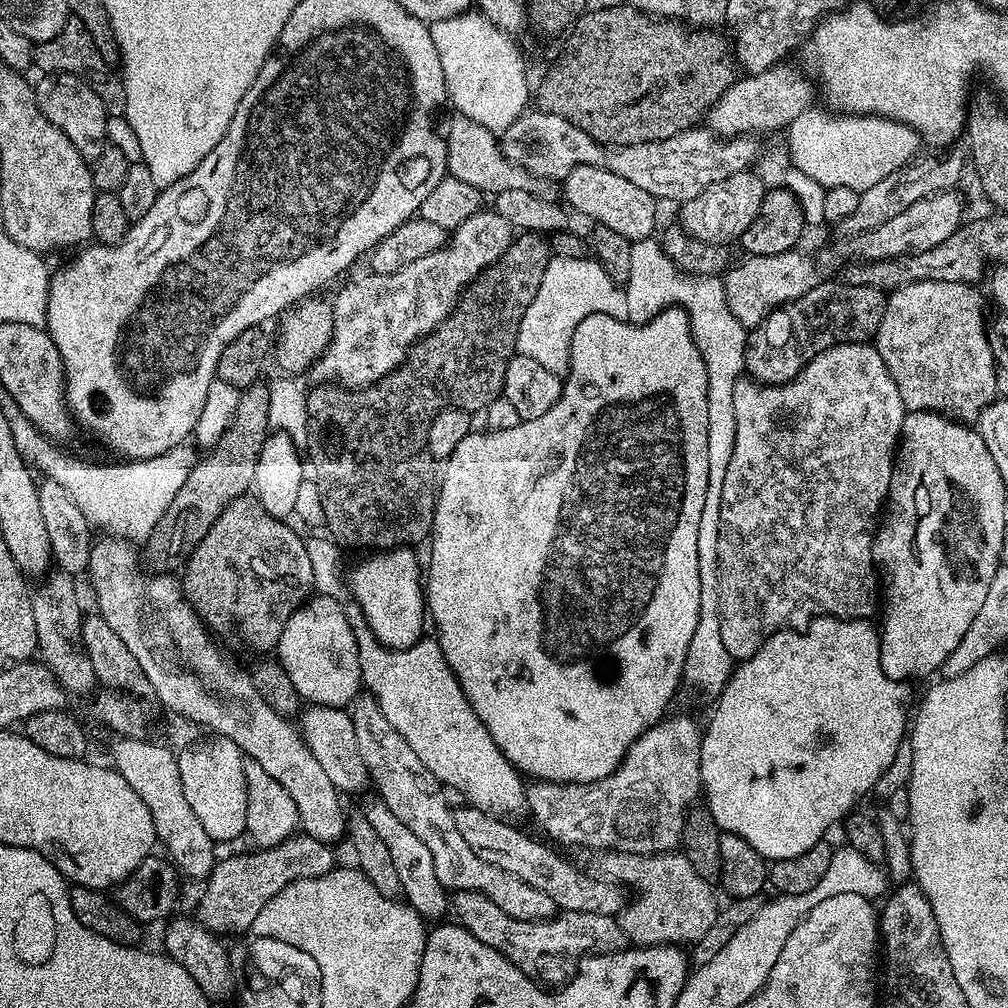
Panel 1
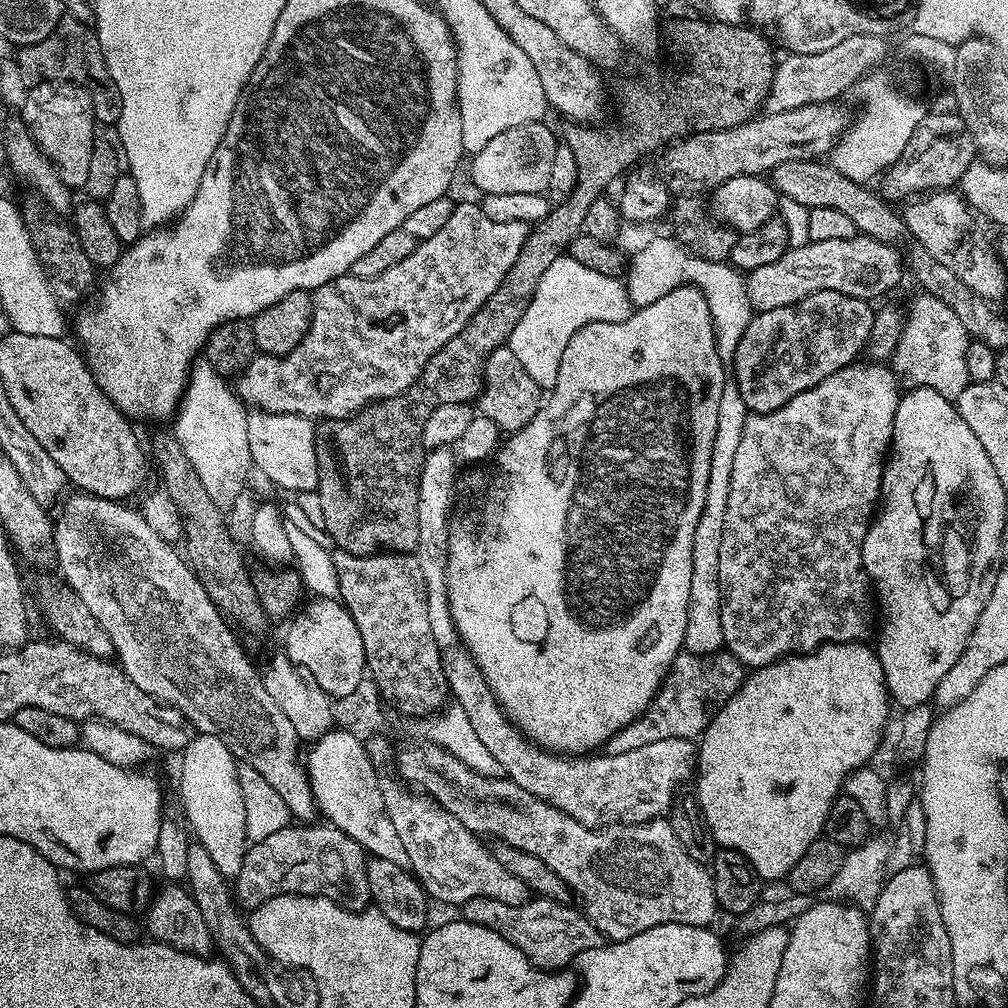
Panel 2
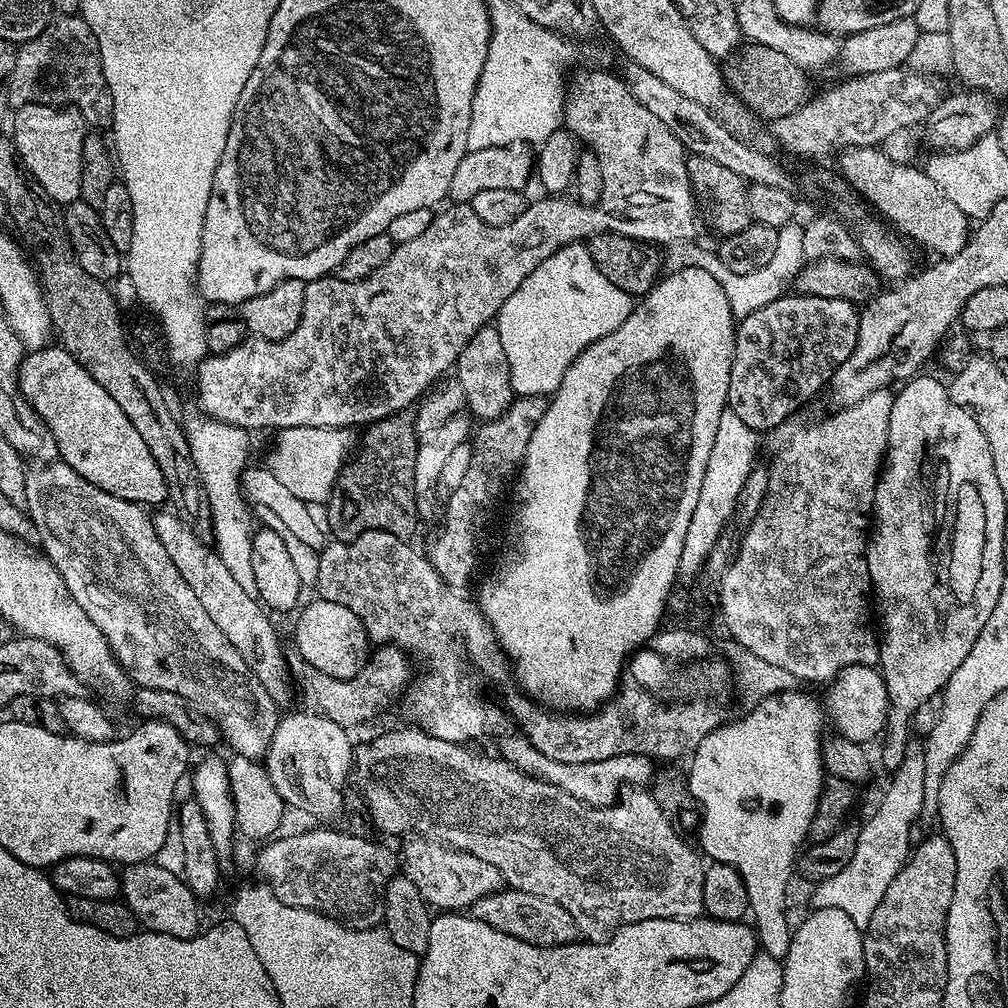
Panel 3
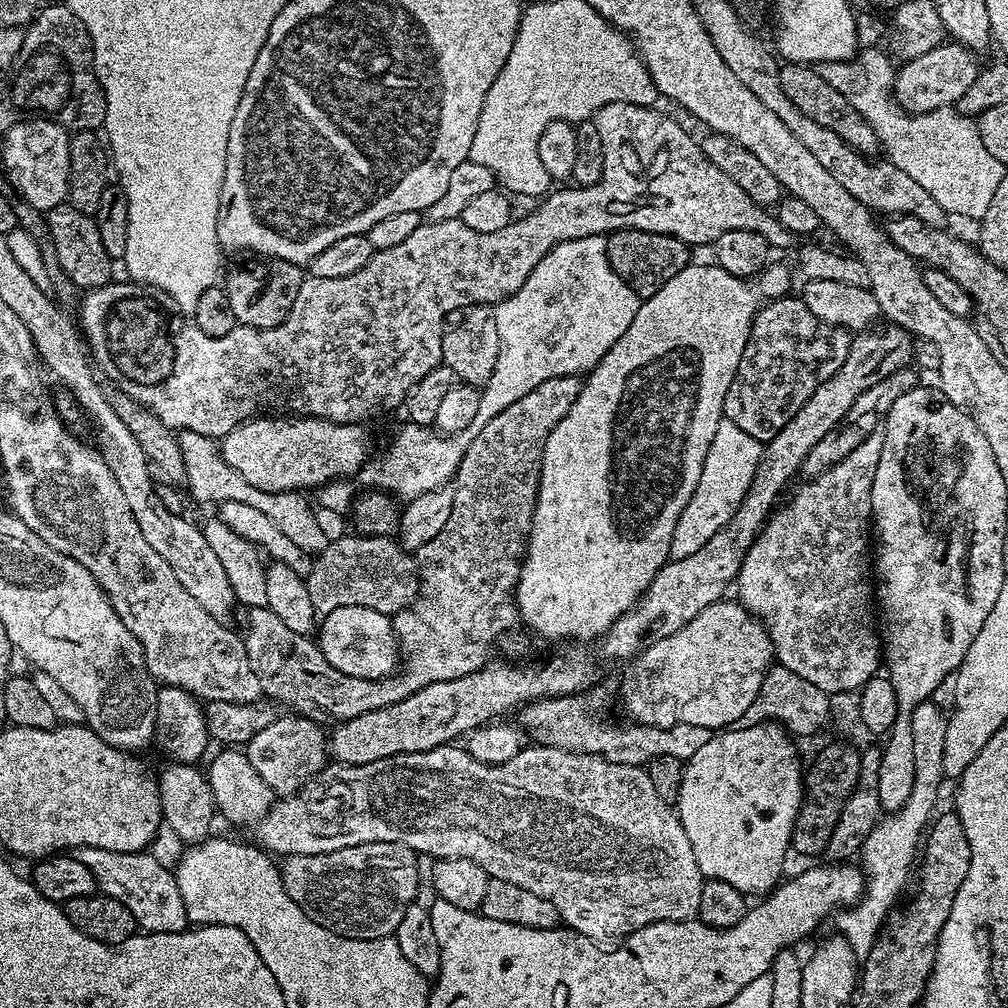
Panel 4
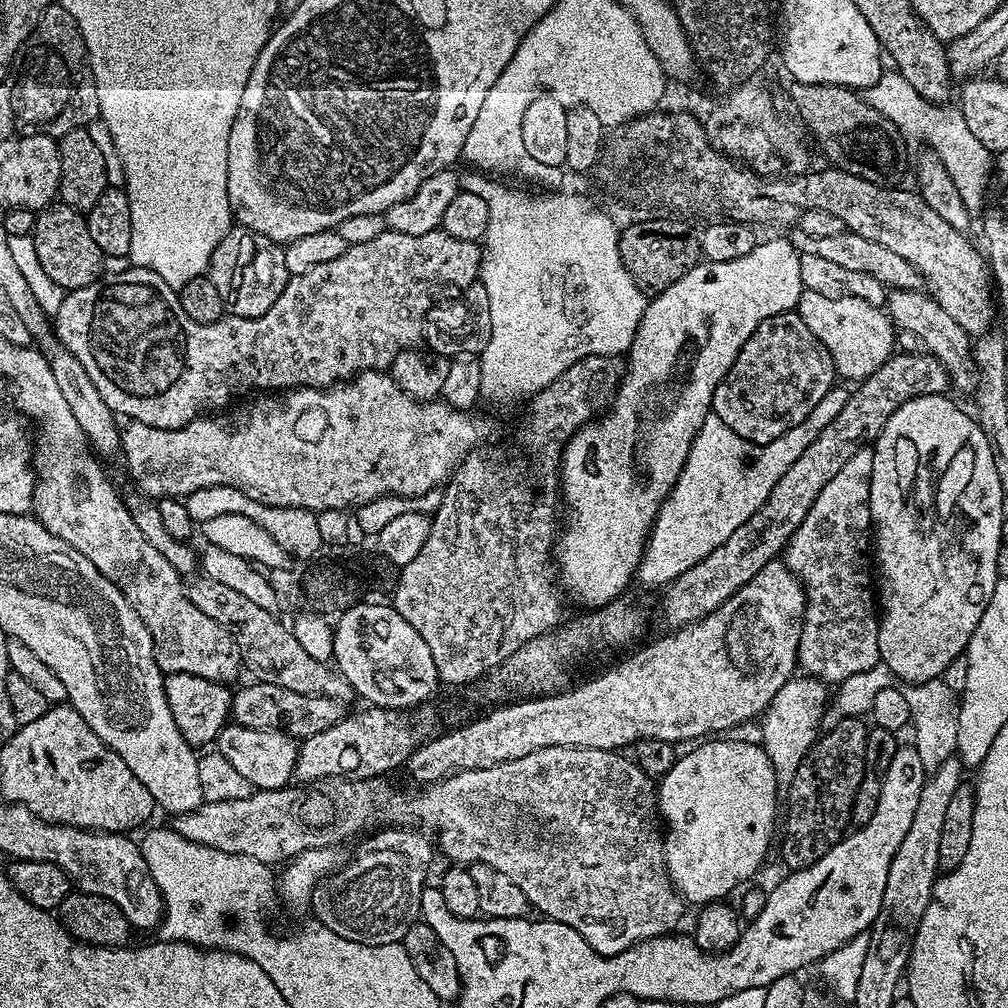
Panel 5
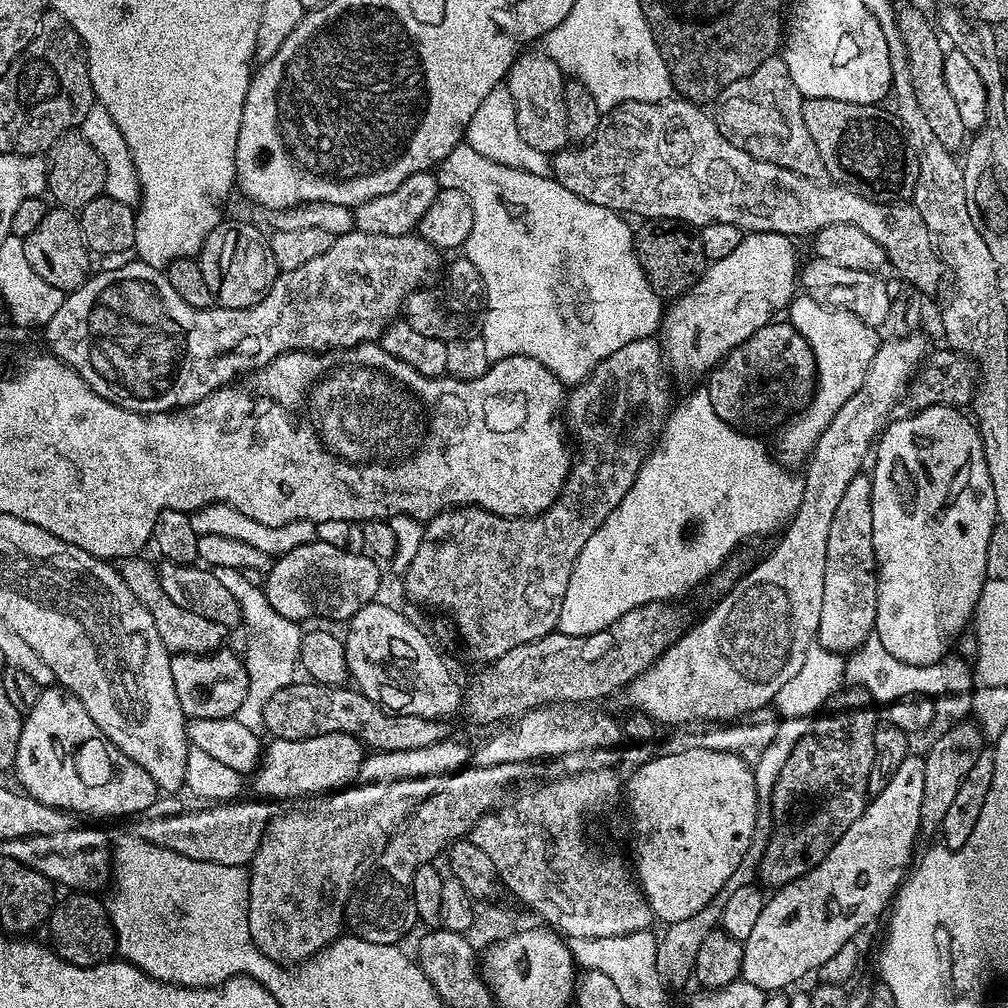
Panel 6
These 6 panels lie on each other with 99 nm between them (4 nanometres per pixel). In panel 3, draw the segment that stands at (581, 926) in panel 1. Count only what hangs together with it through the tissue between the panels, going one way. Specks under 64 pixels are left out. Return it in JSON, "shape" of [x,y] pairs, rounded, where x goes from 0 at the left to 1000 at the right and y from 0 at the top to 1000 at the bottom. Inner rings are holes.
{"shape":[[[501,880],[490,887],[482,887],[482,891],[474,891],[474,895],[467,899],[466,908],[474,915],[482,915],[482,919],[490,919],[490,923],[498,923],[498,927],[518,931],[518,935],[526,935],[530,938],[558,938],[572,936],[576,932],[575,920],[569,911],[565,911],[565,903],[558,903],[558,899],[554,899],[554,895],[546,895],[546,891],[515,885],[513,881]]]}

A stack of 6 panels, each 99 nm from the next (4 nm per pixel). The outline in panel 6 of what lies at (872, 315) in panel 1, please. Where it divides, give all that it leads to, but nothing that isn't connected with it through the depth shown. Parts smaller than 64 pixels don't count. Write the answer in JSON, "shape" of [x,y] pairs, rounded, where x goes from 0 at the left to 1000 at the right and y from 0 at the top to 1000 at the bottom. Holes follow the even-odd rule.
{"shape":[[[767,319],[756,323],[756,327],[752,327],[744,335],[740,335],[740,339],[736,339],[733,343],[726,346],[726,349],[720,356],[715,357],[705,369],[701,370],[700,388],[704,391],[704,403],[708,403],[708,411],[712,411],[712,415],[716,415],[716,419],[726,422],[727,425],[735,427],[750,427],[746,425],[766,425],[773,426],[774,422],[781,421],[790,410],[797,407],[804,398],[806,398],[806,390],[810,387],[810,360],[808,359],[808,347],[804,343],[804,339],[800,339],[800,335],[796,335],[796,331],[792,331],[789,323],[781,319]]]}

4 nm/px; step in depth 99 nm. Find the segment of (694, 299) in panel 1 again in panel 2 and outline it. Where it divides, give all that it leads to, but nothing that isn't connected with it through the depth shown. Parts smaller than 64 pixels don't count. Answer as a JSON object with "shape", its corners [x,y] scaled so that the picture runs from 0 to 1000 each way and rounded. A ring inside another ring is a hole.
{"shape":[[[663,232],[651,234],[648,238],[641,239],[628,254],[625,254],[625,261],[621,266],[621,285],[628,304],[649,300],[653,296],[657,296],[657,292],[665,292],[665,288],[675,286],[678,282],[686,282],[688,286],[696,288],[696,292],[700,296],[700,304],[704,304],[704,315],[708,323],[712,351],[719,359],[725,359],[732,347],[732,339],[736,339],[736,331],[740,331],[740,323],[748,313],[748,307],[742,295],[739,275],[727,266],[725,261],[706,260],[700,256],[689,254],[685,247],[674,242],[670,236]],[[719,380],[716,395],[712,398],[712,431],[708,431],[708,450],[704,454],[704,478],[700,482],[700,502],[696,502],[696,514],[692,514],[692,522],[688,526],[683,616],[679,630],[679,643],[693,651],[713,647],[718,643],[714,612],[712,546],[716,542],[720,494],[724,494],[724,466],[728,466],[728,450],[732,446],[732,438],[736,438],[736,423],[743,412],[742,404],[736,399],[736,391],[732,391],[729,380]]]}

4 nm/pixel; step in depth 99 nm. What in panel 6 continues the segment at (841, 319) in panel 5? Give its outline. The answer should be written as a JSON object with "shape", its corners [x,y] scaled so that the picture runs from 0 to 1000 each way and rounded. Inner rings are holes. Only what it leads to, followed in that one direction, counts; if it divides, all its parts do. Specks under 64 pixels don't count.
{"shape":[[[797,292],[791,293],[782,303],[780,317],[790,324],[800,339],[804,339],[810,360],[810,387],[806,390],[806,398],[781,421],[774,422],[769,430],[769,451],[773,459],[787,462],[797,461],[801,457],[815,427],[823,423],[827,411],[831,411],[831,407],[835,407],[835,403],[839,403],[842,395],[849,390],[851,383],[855,383],[859,367],[863,367],[863,359],[867,359],[867,351],[873,346],[875,337],[869,334],[870,326],[855,319],[855,315],[834,306],[820,306],[818,302],[808,300],[808,296]]]}

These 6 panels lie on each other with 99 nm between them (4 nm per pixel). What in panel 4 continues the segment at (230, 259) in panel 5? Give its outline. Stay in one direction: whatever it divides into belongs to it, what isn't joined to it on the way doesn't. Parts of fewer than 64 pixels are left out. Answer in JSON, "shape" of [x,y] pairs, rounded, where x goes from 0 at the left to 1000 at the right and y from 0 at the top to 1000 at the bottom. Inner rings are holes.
{"shape":[[[263,257],[254,260],[251,266],[238,266],[226,274],[224,289],[228,296],[228,304],[232,307],[235,322],[243,321],[249,325],[267,325],[276,323],[284,315],[288,304],[292,304],[292,296],[296,296],[296,288],[304,273],[303,267],[292,260]]]}

